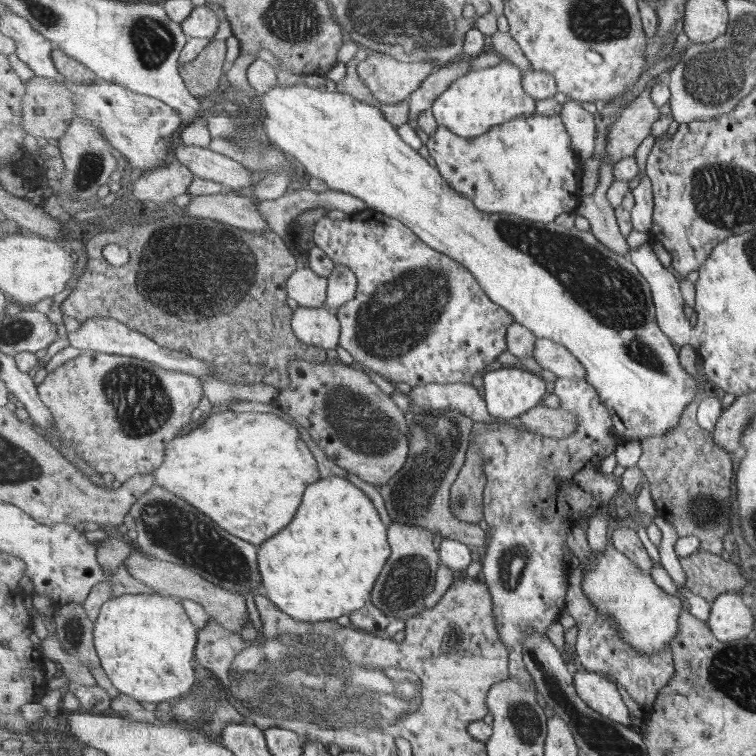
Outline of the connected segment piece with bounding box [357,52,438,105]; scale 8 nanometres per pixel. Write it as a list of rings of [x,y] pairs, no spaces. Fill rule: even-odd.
[[[373,52],[359,63],[357,72],[377,100],[397,105],[421,88],[421,83],[437,69],[431,62],[401,62],[389,54]]]

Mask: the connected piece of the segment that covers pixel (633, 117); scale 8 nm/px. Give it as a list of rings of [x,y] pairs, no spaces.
[[[659,76],[653,77],[645,89],[620,113],[618,120],[611,125],[609,143],[609,164],[616,164],[623,158],[635,156],[641,142],[651,135],[653,122],[659,120],[659,106],[651,98],[652,85],[661,82]]]

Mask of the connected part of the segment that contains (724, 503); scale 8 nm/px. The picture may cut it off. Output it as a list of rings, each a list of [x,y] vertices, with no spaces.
[[[690,344],[685,346],[681,352],[681,364],[685,367],[685,371],[698,380],[698,394],[695,395],[692,402],[685,408],[681,422],[677,428],[669,430],[669,434],[665,436],[651,436],[644,438],[642,441],[642,458],[638,463],[641,472],[645,472],[651,484],[650,494],[657,508],[657,514],[667,518],[667,522],[671,522],[677,530],[680,537],[695,536],[698,538],[698,550],[696,552],[713,553],[721,555],[723,550],[723,536],[731,530],[729,526],[729,516],[731,516],[731,474],[733,474],[733,464],[729,462],[729,454],[725,450],[718,448],[712,440],[712,434],[703,430],[696,420],[696,406],[699,404],[703,396],[703,384],[705,383],[701,373],[698,373],[696,364],[697,354]]]

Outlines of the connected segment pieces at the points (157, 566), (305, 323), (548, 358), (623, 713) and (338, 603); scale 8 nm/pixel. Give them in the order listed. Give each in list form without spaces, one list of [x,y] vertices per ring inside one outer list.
[[[135,549],[126,560],[127,569],[141,581],[151,587],[155,587],[161,594],[173,595],[178,599],[188,599],[198,603],[209,614],[215,618],[221,626],[225,626],[231,632],[239,632],[247,622],[249,622],[249,612],[245,604],[245,595],[239,591],[231,591],[221,588],[208,580],[205,580],[200,574],[193,572],[174,562],[167,562],[153,558]]]
[[[299,306],[294,311],[293,331],[307,345],[333,350],[340,347],[341,326],[336,311]]]
[[[540,338],[536,341],[533,358],[557,378],[586,380],[587,368],[565,346],[550,338]]]
[[[584,669],[574,671],[574,680],[578,695],[593,710],[619,724],[631,726],[631,713],[625,706],[616,683],[603,675]]]
[[[331,475],[305,490],[296,517],[280,533],[259,546],[258,558],[263,586],[267,590],[266,598],[301,622],[321,622],[349,617],[370,602],[391,553],[388,528],[381,522],[373,502],[345,477]]]

